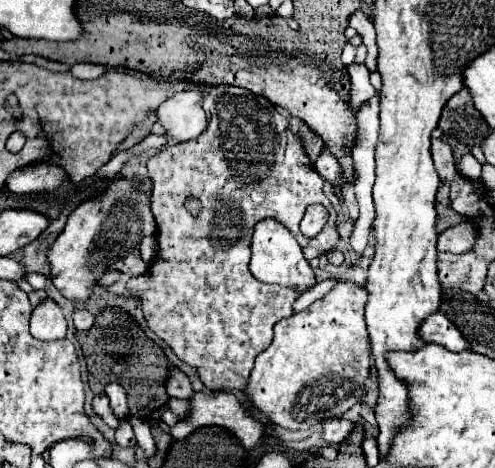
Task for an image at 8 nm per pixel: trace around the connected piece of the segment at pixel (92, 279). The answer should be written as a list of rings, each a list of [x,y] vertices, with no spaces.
[[[130,179],[114,181],[100,197],[80,203],[70,215],[64,231],[48,249],[50,281],[54,287],[74,303],[84,303],[96,289],[100,275],[106,269],[138,277],[146,273],[146,265],[140,259],[140,241],[146,235],[154,235],[156,221],[150,211],[150,201],[140,187]]]

